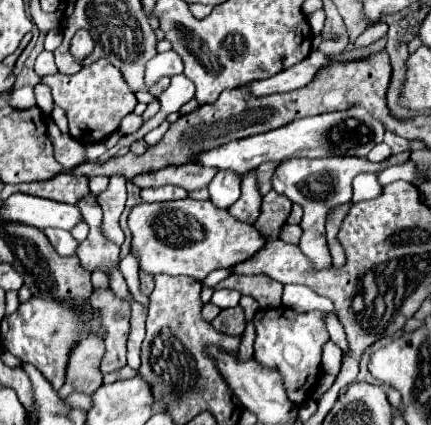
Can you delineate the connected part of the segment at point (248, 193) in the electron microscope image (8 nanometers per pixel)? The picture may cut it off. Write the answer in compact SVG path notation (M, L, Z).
M251 170L243 176L241 198L229 208L229 214L241 222L247 222L247 224L255 224L257 216L261 214L261 194L257 188L255 170Z

